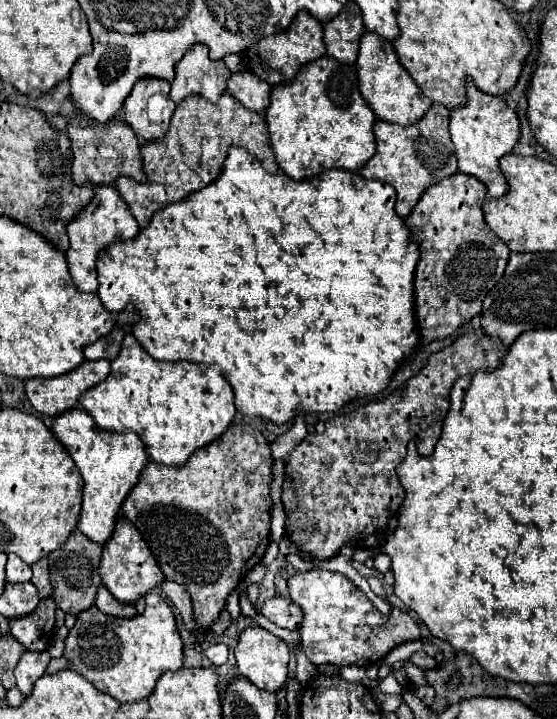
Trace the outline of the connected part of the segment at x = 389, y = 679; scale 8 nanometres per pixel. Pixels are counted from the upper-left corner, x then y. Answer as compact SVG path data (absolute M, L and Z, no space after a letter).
M388 674L378 686L380 686L380 690L382 690L384 694L402 694L402 692L404 692L404 688L396 682L396 678L394 678L392 674Z

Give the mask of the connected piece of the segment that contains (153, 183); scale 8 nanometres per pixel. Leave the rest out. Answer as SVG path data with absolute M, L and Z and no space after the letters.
M228 94L220 96L218 104L200 100L200 96L188 96L188 100L176 108L166 136L162 140L146 142L140 148L148 182L136 184L124 176L116 180L116 188L138 220L140 228L148 226L154 212L166 208L172 202L180 202L192 192L198 192L200 188L212 184L222 172L230 146L250 152L264 164L266 172L270 174L276 174L280 170L274 160L268 126L262 114L246 110L238 100L234 100L234 96Z

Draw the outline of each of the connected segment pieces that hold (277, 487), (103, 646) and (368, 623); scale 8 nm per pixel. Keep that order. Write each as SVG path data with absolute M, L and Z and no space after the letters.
M275 460L272 466L273 480L270 484L270 496L274 503L281 502L282 484L284 481L284 463L281 460Z
M150 592L146 596L144 614L134 618L114 618L102 614L94 606L88 608L88 612L78 616L70 630L64 656L70 660L72 670L118 702L138 702L148 698L164 672L180 670L184 664L176 618L160 592Z
M322 568L298 572L292 578L288 578L288 590L290 590L290 598L296 604L300 604L300 608L304 612L304 620L300 626L302 650L310 658L310 662L316 666L326 666L326 664L350 666L350 664L356 664L356 666L366 668L366 666L372 666L378 660L382 660L398 644L404 644L408 640L420 640L420 626L408 612L404 612L400 608L392 608L390 616L384 618L374 608L374 604L362 594L362 590L340 572L330 572L330 570L322 570Z

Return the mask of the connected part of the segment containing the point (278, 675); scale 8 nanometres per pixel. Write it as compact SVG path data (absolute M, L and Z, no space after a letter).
M252 624L246 630L242 630L238 646L236 646L236 660L238 660L238 670L240 674L250 680L254 686L258 686L260 690L268 690L268 692L276 692L278 688L282 688L286 684L288 678L288 658L290 658L290 648L288 644L270 634L268 630Z

